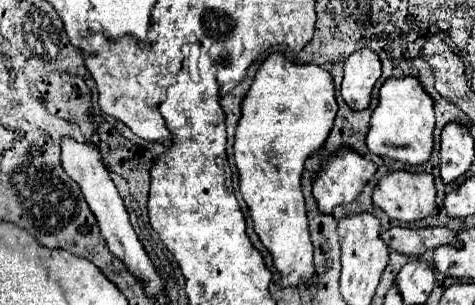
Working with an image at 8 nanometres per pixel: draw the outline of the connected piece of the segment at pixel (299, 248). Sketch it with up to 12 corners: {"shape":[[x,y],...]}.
{"shape":[[267,56],[233,156],[283,286],[313,276],[301,174],[327,140],[331,74]]}

